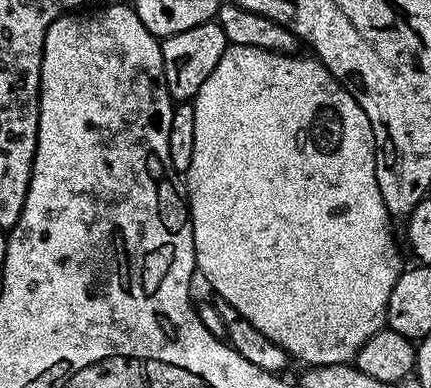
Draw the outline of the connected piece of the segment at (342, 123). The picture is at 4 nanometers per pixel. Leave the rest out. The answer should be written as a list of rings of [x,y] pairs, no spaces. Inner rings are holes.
[[[229,46],[223,52],[215,72],[203,80],[197,97],[192,99],[195,112],[195,152],[191,156],[191,168],[187,171],[187,201],[189,216],[193,220],[193,243],[197,253],[197,270],[209,281],[216,297],[227,300],[263,336],[275,340],[294,359],[306,367],[340,366],[356,359],[359,348],[368,338],[375,336],[386,325],[385,313],[391,288],[403,269],[401,258],[395,247],[389,243],[391,219],[383,204],[379,184],[375,180],[375,152],[373,151],[373,129],[367,112],[359,108],[355,96],[336,82],[331,72],[316,56],[301,58],[300,53],[276,54],[263,48]]]

